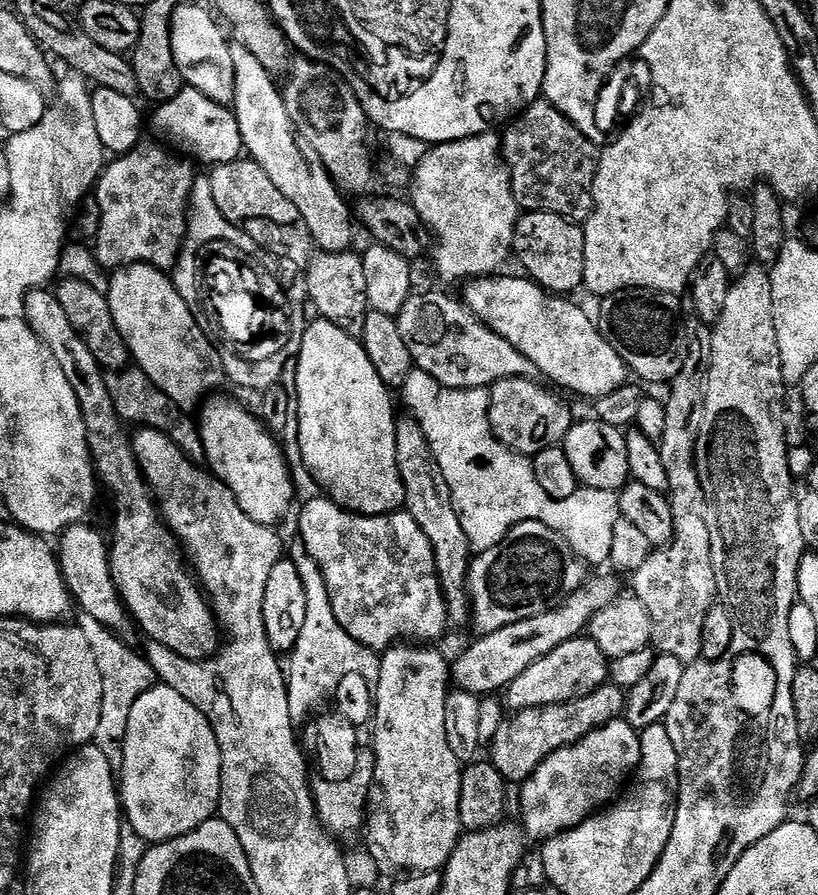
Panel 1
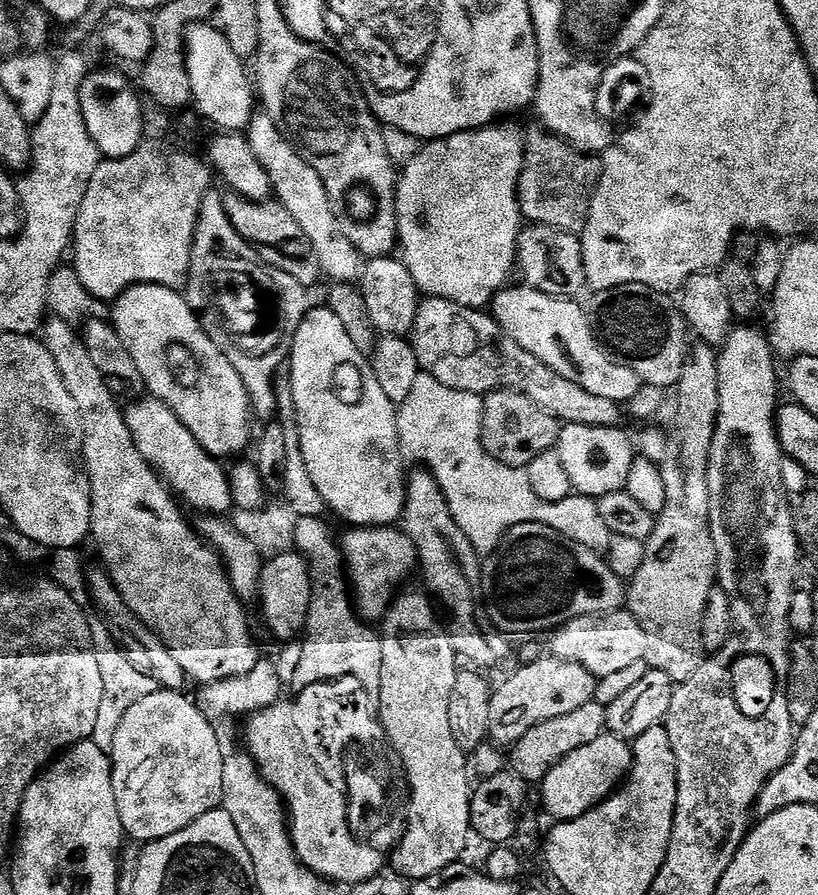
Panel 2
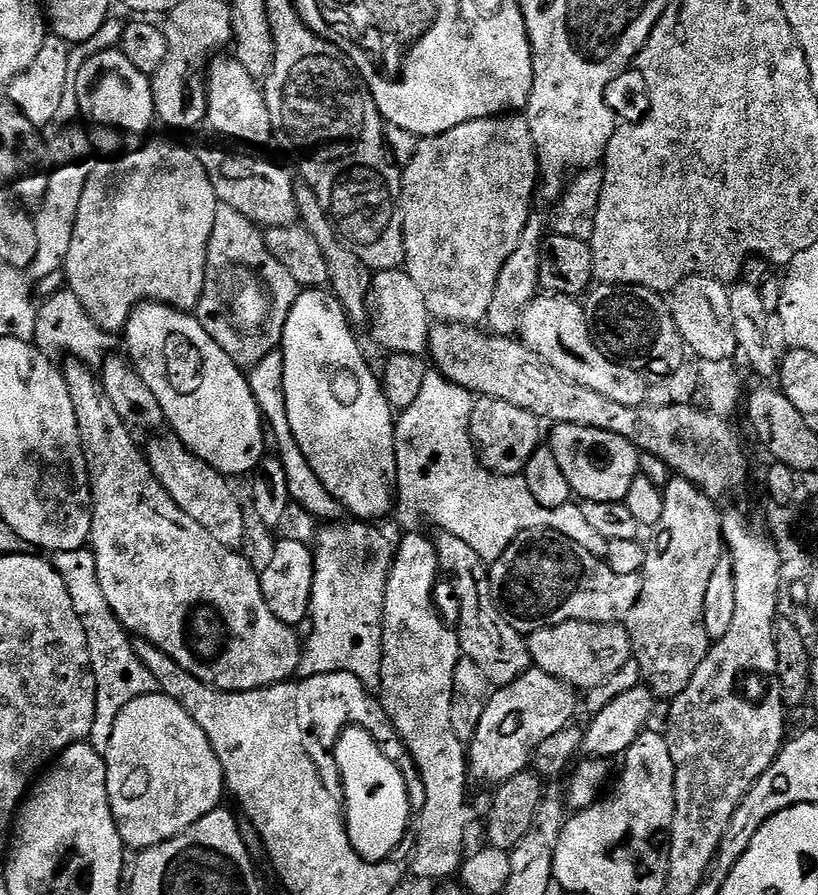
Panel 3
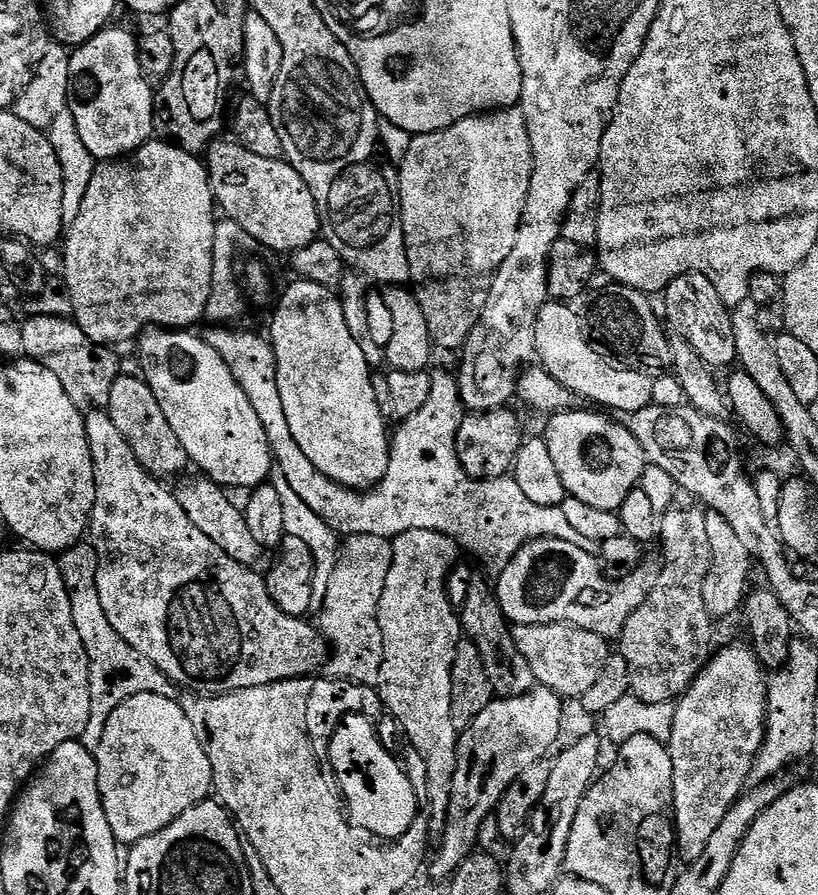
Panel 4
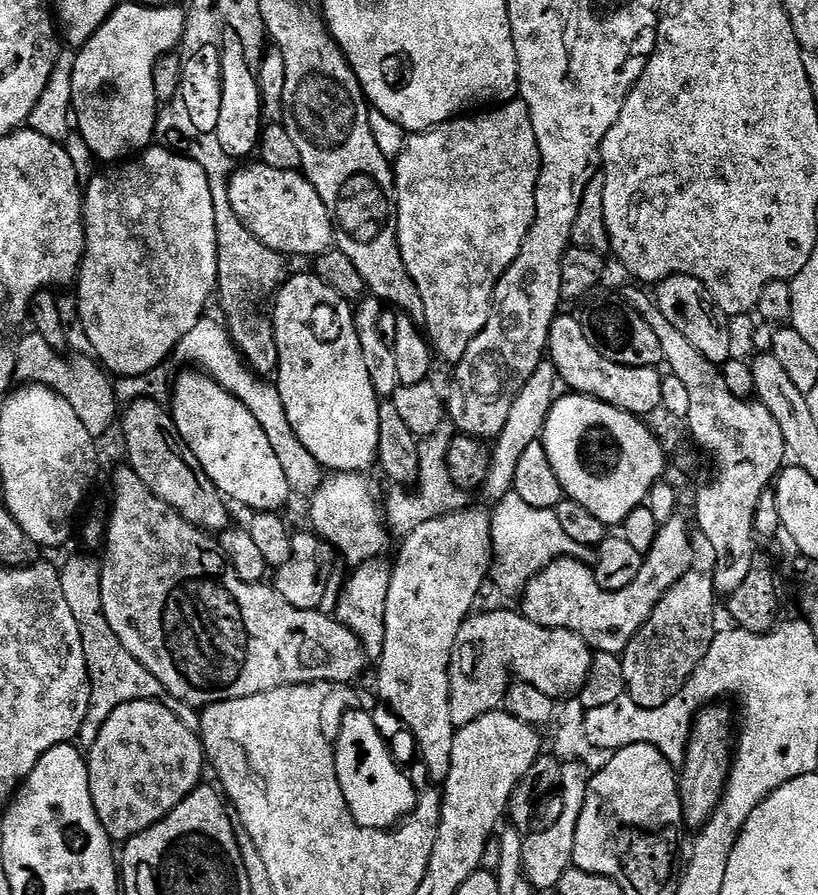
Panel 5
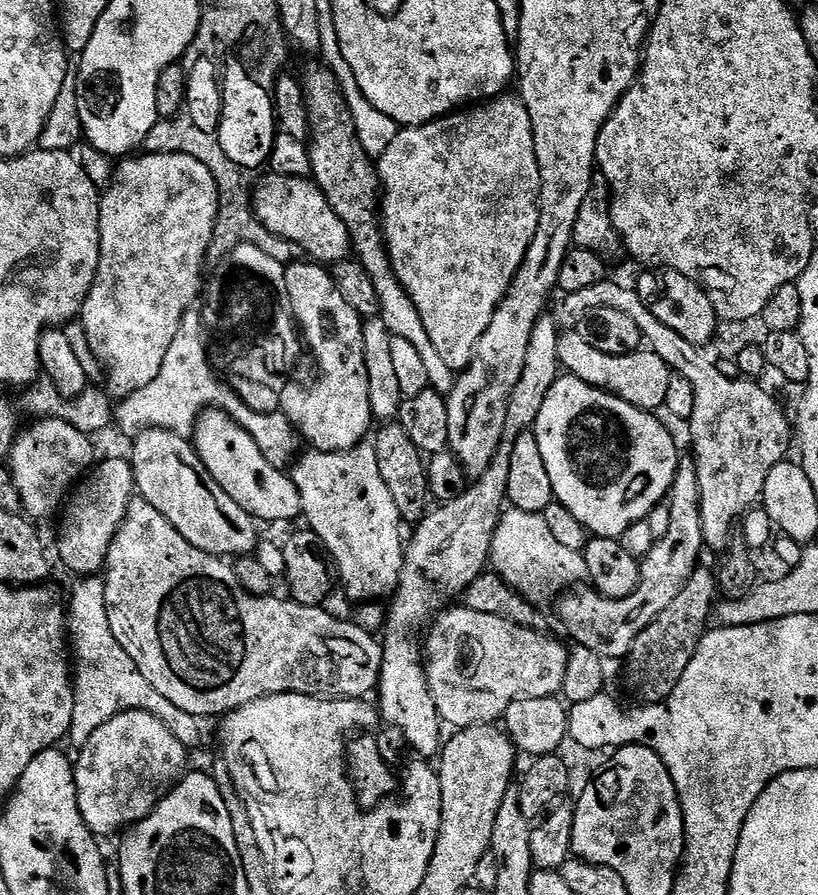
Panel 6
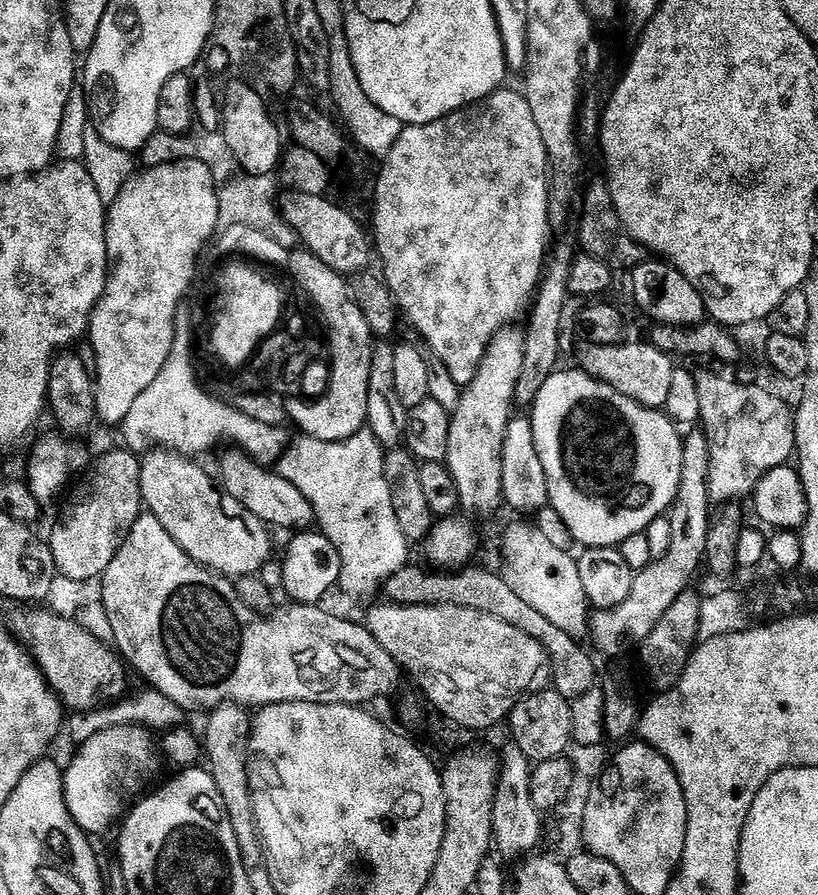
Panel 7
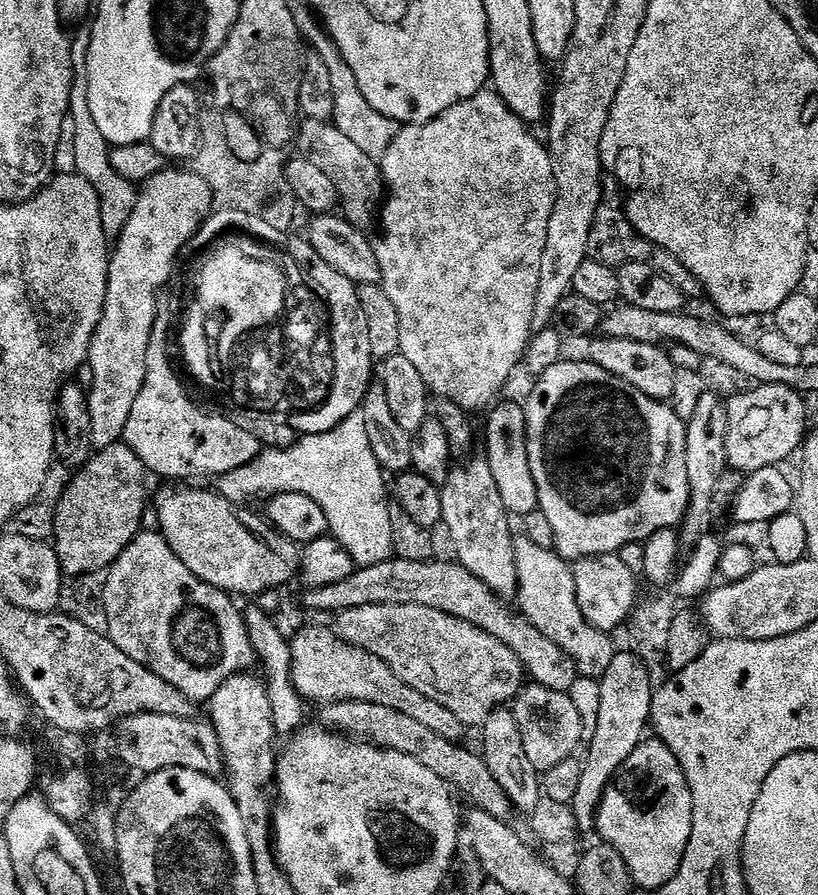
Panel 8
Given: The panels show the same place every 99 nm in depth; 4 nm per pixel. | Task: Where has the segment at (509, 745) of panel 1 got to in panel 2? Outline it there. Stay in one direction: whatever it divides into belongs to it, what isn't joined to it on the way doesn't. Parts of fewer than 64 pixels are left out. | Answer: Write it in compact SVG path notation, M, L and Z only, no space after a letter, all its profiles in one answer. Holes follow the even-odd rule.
M599 702L578 706L578 710L570 710L570 714L562 714L562 718L550 718L534 726L525 737L511 745L511 771L517 772L530 786L540 786L552 768L558 766L568 754L573 754L574 750L594 742L606 732L607 726L608 709Z

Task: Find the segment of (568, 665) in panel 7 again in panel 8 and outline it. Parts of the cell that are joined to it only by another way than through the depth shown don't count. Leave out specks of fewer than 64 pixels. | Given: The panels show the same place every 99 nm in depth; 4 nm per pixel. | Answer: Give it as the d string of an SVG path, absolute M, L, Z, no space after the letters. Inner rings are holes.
M393 558L386 562L378 562L374 566L365 568L357 567L356 571L345 578L343 582L334 582L334 586L322 586L321 588L308 588L305 591L304 604L312 612L332 612L339 614L346 610L354 610L358 606L430 606L430 610L442 610L442 614L450 614L454 618L462 618L462 622L470 622L470 626L478 626L478 630L486 630L490 638L498 638L502 646L510 646L514 654L524 666L524 671L535 683L546 686L550 690L569 693L574 682L577 680L576 663L562 646L546 638L542 630L538 630L530 621L525 620L519 611L508 609L509 605L482 582L482 578L476 578L470 574L459 562L452 564L439 564L439 559L433 558L428 561L406 561Z

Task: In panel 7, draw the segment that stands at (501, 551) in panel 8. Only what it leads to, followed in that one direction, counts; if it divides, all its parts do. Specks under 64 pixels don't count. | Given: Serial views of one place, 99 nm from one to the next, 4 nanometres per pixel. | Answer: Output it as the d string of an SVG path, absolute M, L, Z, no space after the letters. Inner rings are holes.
M502 331L492 339L478 374L461 391L458 410L451 415L450 446L446 446L444 464L458 488L460 508L476 516L488 516L504 504L502 446L506 426L514 415L518 374L522 374L524 357L524 332L512 331Z

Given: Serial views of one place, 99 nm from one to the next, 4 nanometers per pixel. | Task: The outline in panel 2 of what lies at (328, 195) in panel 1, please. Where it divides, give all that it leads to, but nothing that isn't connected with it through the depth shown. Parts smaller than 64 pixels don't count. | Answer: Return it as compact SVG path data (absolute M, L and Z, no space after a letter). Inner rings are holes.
M269 114L253 116L246 135L248 145L254 150L258 162L262 162L272 182L275 199L286 206L290 214L294 214L298 226L302 226L302 234L310 238L310 246L314 246L314 254L318 254L321 273L325 277L330 276L330 280L334 282L359 281L362 275L360 251L353 246L350 238L346 238L340 225L340 217L336 214L336 207L330 202L326 186L311 159L302 154L301 149L282 131L275 117Z

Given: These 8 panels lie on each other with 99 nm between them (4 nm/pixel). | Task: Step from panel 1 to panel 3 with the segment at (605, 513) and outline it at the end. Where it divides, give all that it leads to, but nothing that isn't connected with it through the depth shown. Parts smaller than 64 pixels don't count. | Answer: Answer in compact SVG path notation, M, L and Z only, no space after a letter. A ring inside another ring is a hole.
M430 370L422 381L422 394L410 402L410 406L403 409L395 417L396 425L396 498L394 501L394 517L401 524L401 529L412 530L420 518L426 518L437 524L437 529L454 534L466 542L466 546L474 549L474 554L482 558L485 564L491 564L514 542L520 532L531 528L552 528L564 536L569 536L578 546L586 546L590 554L604 558L608 555L608 540L598 534L583 517L580 504L569 502L557 508L542 506L530 494L526 482L520 476L500 476L491 472L480 463L476 455L476 445L472 443L470 434L470 414L472 413L473 393L462 386L447 380L444 375Z

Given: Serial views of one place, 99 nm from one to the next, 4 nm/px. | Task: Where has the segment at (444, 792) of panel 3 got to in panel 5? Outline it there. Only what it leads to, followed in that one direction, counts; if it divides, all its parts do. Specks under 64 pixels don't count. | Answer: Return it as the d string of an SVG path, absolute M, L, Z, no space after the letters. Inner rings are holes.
M467 506L461 507L459 510L448 510L445 511L443 516L439 516L438 518L434 518L430 522L422 522L422 526L418 526L414 531L407 533L403 537L404 545L400 548L400 553L396 556L396 564L395 562L391 565L391 576L389 578L389 588L388 593L386 594L386 642L384 643L384 649L382 650L382 654L380 655L380 659L378 661L378 667L380 669L376 672L376 688L375 691L378 693L380 691L380 696L382 699L385 700L386 703L389 704L390 707L393 708L394 711L396 711L396 716L398 719L401 720L402 723L405 724L406 727L409 728L410 731L412 731L412 736L414 739L416 739L416 748L418 751L420 751L420 756L422 759L424 759L424 768L426 771L428 771L428 776L433 785L440 786L443 785L444 780L448 777L450 774L450 754L454 750L454 738L456 737L456 724L452 721L450 718L450 688L448 686L448 663L452 659L452 647L454 646L454 642L456 641L456 638L458 636L458 630L462 626L462 622L464 620L467 620L470 613L473 611L472 603L476 600L476 595L480 592L480 587L484 584L484 579L489 579L490 576L490 569L493 567L494 564L494 549L492 546L492 518L489 512L489 509L484 508L467 508Z

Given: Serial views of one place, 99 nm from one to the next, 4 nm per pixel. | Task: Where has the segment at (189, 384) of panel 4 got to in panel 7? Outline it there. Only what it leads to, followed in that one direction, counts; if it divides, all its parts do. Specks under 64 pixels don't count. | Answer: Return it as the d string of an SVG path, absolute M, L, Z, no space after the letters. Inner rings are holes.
M232 450L232 453L221 462L220 472L224 475L223 491L238 502L242 502L244 509L257 516L263 524L273 529L292 528L291 530L308 530L316 524L316 515L310 502L297 488L290 486L286 478L254 463L239 451Z

